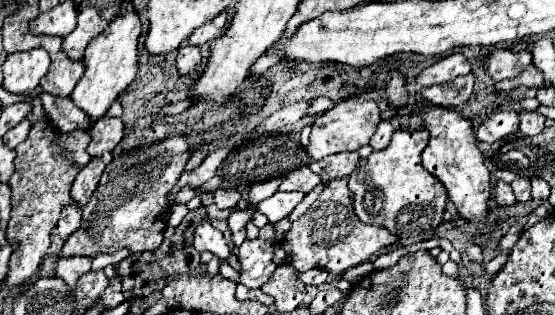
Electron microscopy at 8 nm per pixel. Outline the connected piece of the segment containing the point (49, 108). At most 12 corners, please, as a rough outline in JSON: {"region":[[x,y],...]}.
{"region":[[40,93],[44,113],[66,131],[88,131],[90,117],[70,97]]}

